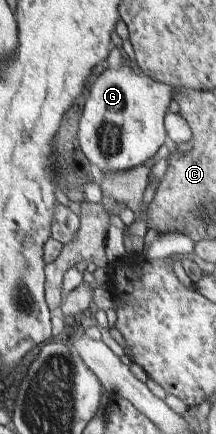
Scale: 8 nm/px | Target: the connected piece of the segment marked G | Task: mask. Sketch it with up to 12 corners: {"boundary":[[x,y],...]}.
{"boundary":[[109,67],[78,138],[94,175],[131,169],[165,141],[178,87]]}

